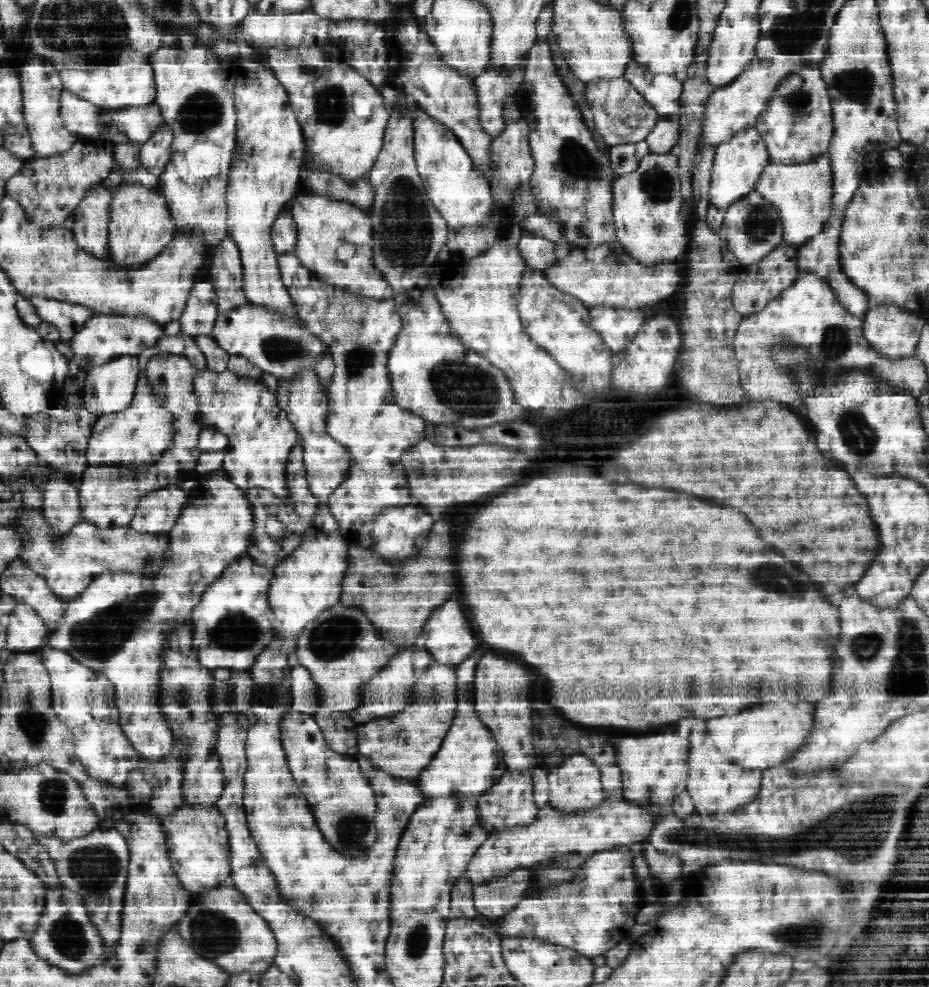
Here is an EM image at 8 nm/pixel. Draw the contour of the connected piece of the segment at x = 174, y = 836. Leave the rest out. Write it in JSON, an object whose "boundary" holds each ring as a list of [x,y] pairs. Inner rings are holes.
{"boundary":[[[182,808],[176,816],[161,820],[166,846],[168,847],[170,866],[180,880],[182,888],[198,894],[219,886],[230,876],[228,831],[220,811],[214,808]]]}

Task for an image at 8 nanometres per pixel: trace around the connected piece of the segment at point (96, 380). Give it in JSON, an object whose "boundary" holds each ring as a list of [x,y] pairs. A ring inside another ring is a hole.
{"boundary":[[[124,355],[90,368],[87,373],[85,386],[80,392],[82,408],[85,408],[87,414],[91,416],[118,412],[128,408],[134,396],[134,388],[136,388],[138,376],[137,355]]]}

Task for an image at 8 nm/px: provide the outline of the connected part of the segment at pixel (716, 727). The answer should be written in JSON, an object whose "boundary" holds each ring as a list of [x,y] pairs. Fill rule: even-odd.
{"boundary":[[[778,700],[778,702],[762,702],[746,708],[734,716],[718,716],[708,720],[708,732],[714,736],[714,745],[728,754],[744,768],[770,768],[778,766],[782,758],[794,752],[808,734],[812,724],[814,704],[806,700]]]}

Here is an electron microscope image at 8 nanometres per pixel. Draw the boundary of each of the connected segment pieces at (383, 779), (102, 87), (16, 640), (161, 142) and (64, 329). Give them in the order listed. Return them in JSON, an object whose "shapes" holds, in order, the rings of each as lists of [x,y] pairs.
{"shapes":[[[[360,756],[358,762],[362,766],[362,772],[366,772],[366,778],[370,780],[370,786],[374,788],[374,794],[376,794],[376,820],[374,822],[376,822],[378,830],[377,838],[378,840],[394,840],[394,855],[396,855],[402,834],[410,822],[410,816],[418,810],[420,804],[424,804],[424,796],[416,784],[402,780],[402,778],[394,778],[386,772],[374,768],[374,764],[368,758]]],[[[140,52],[120,54],[120,56],[96,56],[96,58],[116,58],[112,62],[88,64],[86,68],[58,68],[63,87],[80,98],[97,104],[104,109],[124,109],[128,106],[148,104],[155,100],[155,72],[148,62],[148,56]]],[[[20,602],[12,612],[10,612],[10,626],[7,630],[7,644],[10,648],[34,648],[42,646],[48,642],[48,628],[40,620],[35,608],[29,604]]],[[[168,128],[155,132],[150,140],[139,146],[138,161],[157,177],[166,170],[171,156],[172,131]]],[[[30,294],[30,296],[26,296],[26,299],[34,306],[41,320],[51,322],[61,330],[60,340],[63,342],[70,340],[74,336],[74,332],[92,314],[88,309],[82,307],[82,305],[46,299],[45,296],[38,296],[37,294]]]]}

